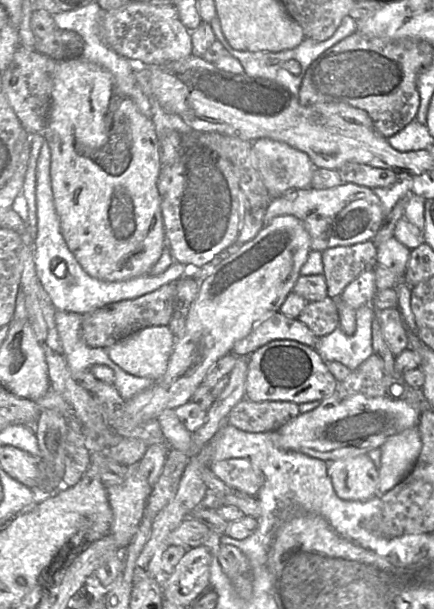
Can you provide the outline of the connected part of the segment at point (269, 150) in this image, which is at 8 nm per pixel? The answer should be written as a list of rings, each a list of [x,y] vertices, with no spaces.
[[[269,138],[255,140],[252,150],[256,168],[272,199],[311,187],[316,167],[306,153]]]

